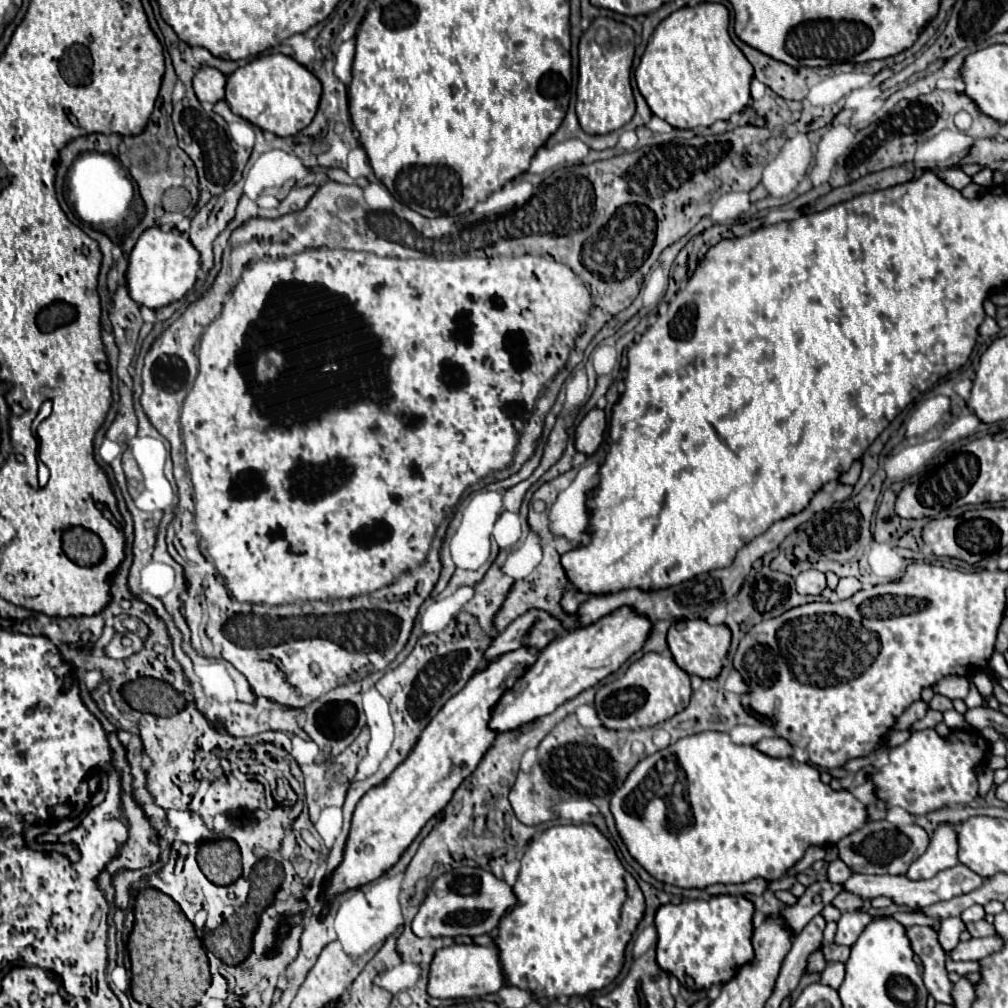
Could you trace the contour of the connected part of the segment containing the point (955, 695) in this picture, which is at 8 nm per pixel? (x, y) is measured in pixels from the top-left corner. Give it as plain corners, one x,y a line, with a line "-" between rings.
944,677
942,681
938,681
934,687
934,693
938,691
938,695
944,695
948,699
966,699
968,691
970,691
970,683
968,677

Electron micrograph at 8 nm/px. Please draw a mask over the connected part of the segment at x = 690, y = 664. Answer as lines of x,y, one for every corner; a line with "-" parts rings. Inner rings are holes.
704,619
680,621
668,629
668,647
680,669
688,675
698,675
702,679
716,679
722,669
722,659
730,647
730,629
726,625
708,625

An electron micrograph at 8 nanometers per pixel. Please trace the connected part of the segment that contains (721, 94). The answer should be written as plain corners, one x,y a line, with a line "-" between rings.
722,3
682,7
652,33
634,73
650,111
676,129
708,127
718,119
744,111
750,101
754,69
728,35
728,9

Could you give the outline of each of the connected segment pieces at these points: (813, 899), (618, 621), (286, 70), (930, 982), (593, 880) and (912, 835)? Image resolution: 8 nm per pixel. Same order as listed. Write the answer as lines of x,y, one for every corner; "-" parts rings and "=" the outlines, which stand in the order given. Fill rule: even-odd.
818,881
806,887
804,895
798,897
794,905
782,907
780,917
784,917
784,925
792,929
792,937
796,937
800,929
804,929
804,925
808,925
808,921
814,915
818,915
840,891
842,891
842,885
834,885
830,881
=
624,607
608,617
602,617
596,621
596,625
568,631
560,639
548,643
542,651
538,651
536,661
524,671
524,675
492,707
488,727
494,733
514,731
526,723
532,723
534,719
552,713
564,701
594,687
604,677
614,673
632,653
644,645
650,629
652,621
=
282,53
258,57
238,67
226,79
226,103
232,113
278,137
292,137
310,125
320,103
320,93
320,81
306,67
=
906,927
908,939
912,941
912,951
922,959
924,963
924,985
928,993
938,1001
938,1003
948,1003
952,1005
950,989
952,983
948,981
948,973
944,969
946,953
940,949
938,935
930,927
=
554,825
546,831
542,831
526,849
524,857
522,857
522,867
518,873
518,879
512,887
514,897
516,897
516,905
512,909
508,909
508,913
504,913
504,917
500,919
498,931
492,933
492,941
498,947
498,959
500,959
500,967
504,973
504,979
508,985
530,991
534,999
558,999
558,997
574,997
574,995
588,995
590,991
598,991
602,987
606,987
608,983
612,983
618,973
622,971
624,965
624,951
628,941
632,939
632,933
636,931
642,915
644,915
644,895
638,887
638,883
634,881
634,877
622,867
622,863
618,861
610,841
594,827
594,825
=
886,819
866,823
838,841
838,857
854,871
864,875
904,875
928,847
928,833
920,825
892,825

